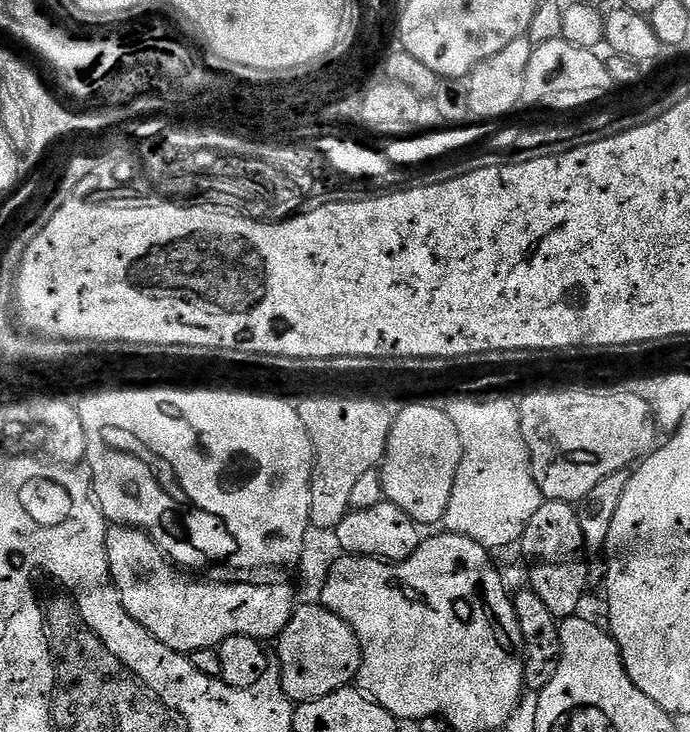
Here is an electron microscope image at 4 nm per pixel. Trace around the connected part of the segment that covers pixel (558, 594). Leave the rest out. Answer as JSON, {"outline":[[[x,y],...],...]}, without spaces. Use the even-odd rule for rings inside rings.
{"outline":[[[544,500],[534,513],[534,518],[526,522],[522,537],[524,556],[528,559],[530,587],[538,598],[542,598],[550,614],[558,618],[576,615],[578,604],[589,591],[588,565],[585,555],[581,527],[578,524],[576,508],[561,500]]]}

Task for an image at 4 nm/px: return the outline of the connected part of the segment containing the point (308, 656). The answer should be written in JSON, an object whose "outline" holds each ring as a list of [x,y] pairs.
{"outline":[[[319,602],[301,603],[296,607],[290,622],[281,630],[276,646],[276,652],[280,655],[278,667],[282,691],[288,695],[289,700],[296,704],[305,704],[314,702],[318,698],[326,698],[326,694],[334,694],[340,688],[349,687],[359,677],[360,647],[354,630],[350,630],[350,626],[346,622],[342,622],[342,618],[338,618],[338,614],[326,610]]]}

